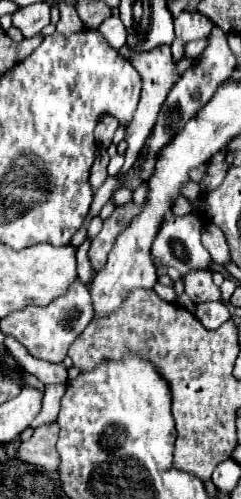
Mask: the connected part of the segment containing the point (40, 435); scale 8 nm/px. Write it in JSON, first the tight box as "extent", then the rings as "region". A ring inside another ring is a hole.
{"extent":[19,423,59,471],"region":[[[47,423],[35,429],[29,441],[23,441],[19,447],[19,459],[43,467],[47,471],[55,471],[59,467],[59,455],[55,451],[59,427],[57,423]]]}

